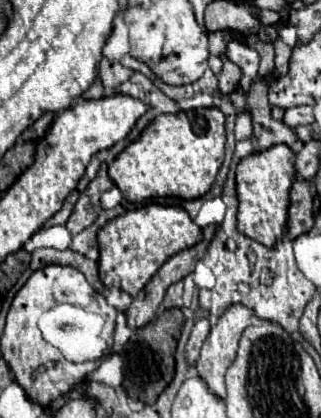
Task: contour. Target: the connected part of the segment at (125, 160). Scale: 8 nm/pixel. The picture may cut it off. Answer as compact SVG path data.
M217 107L179 111L155 117L141 135L109 163L109 177L131 203L153 197L199 199L211 189L223 155L225 115Z

